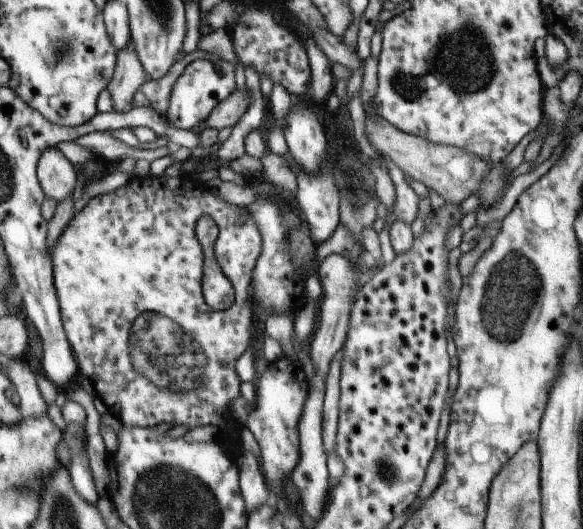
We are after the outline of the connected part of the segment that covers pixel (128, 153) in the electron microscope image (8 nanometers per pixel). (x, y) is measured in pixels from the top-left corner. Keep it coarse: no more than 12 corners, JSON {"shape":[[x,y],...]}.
{"shape":[[91,131],[75,144],[97,157],[118,164],[124,158],[152,162],[172,153],[156,149],[128,146],[109,131]]}

